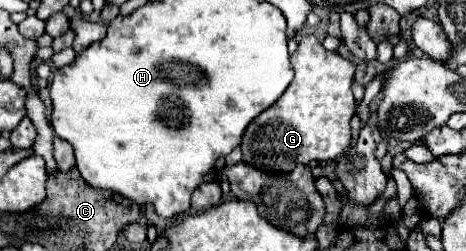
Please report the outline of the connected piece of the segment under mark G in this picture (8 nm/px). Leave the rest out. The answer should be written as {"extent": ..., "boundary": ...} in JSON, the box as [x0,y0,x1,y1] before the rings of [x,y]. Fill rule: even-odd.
{"extent":[241,36,355,174],"boundary":[[[303,36],[299,48],[291,54],[291,66],[295,70],[295,78],[289,84],[287,92],[271,106],[267,112],[261,112],[245,130],[241,140],[243,162],[271,174],[289,174],[297,164],[309,164],[313,160],[327,162],[339,158],[351,144],[351,126],[349,120],[355,112],[355,98],[351,92],[355,66],[341,58],[337,52],[327,52],[315,36]]]}

